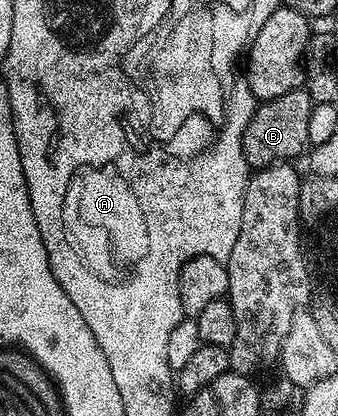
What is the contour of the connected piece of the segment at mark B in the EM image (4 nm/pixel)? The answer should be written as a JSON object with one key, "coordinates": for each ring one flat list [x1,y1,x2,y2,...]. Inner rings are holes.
{"coordinates":[[304,87,294,91,286,91,286,95,278,95,278,99,270,99,257,104,256,113,250,119,249,126,246,127,245,137,242,139,242,151,248,166,253,170,265,169,268,165,291,162,296,159,292,157,300,157,304,152,305,156,310,149,310,134,306,132,306,127,310,124,310,111,313,104,311,95]]}

